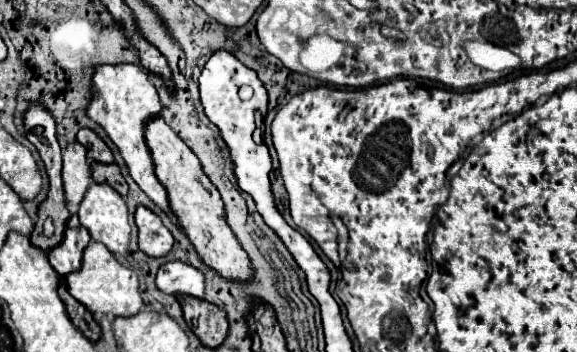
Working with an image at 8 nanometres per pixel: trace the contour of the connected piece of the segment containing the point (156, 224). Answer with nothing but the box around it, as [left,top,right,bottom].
[134,206,172,256]

